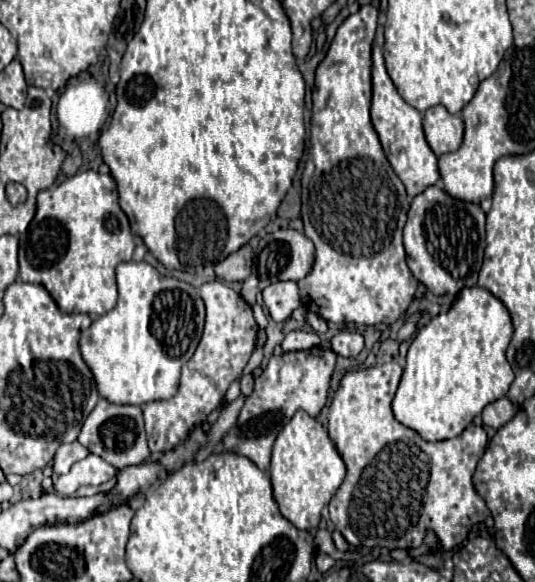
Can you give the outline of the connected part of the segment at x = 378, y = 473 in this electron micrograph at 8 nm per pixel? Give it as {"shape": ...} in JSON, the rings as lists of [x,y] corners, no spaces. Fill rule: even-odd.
{"shape":[[[389,361],[389,363],[383,363],[379,367],[371,367],[371,369],[363,369],[363,371],[351,371],[347,373],[333,399],[331,399],[331,405],[329,405],[329,435],[337,447],[337,451],[341,453],[345,465],[347,465],[347,477],[345,481],[341,483],[341,487],[337,489],[337,493],[333,495],[331,503],[329,503],[329,517],[333,521],[333,525],[341,531],[341,535],[347,539],[347,543],[351,547],[385,547],[385,549],[413,549],[413,547],[419,547],[423,543],[423,537],[425,537],[425,531],[427,529],[433,529],[435,535],[439,537],[439,541],[443,543],[443,551],[451,551],[455,545],[459,545],[469,529],[475,525],[475,523],[483,523],[487,517],[489,517],[489,509],[485,505],[485,501],[479,497],[475,485],[473,485],[473,475],[475,475],[475,469],[477,469],[477,463],[481,461],[483,453],[485,453],[485,447],[487,447],[487,435],[481,427],[475,427],[475,425],[469,425],[457,439],[447,439],[447,441],[437,441],[437,443],[427,443],[423,441],[413,429],[401,425],[395,417],[393,417],[393,411],[391,411],[391,401],[395,397],[395,391],[399,387],[399,379],[401,379],[401,373],[403,373],[403,367],[397,363],[397,361]]]}

